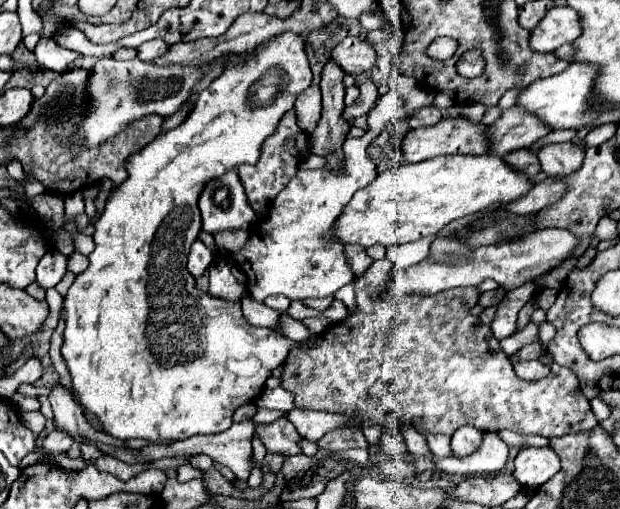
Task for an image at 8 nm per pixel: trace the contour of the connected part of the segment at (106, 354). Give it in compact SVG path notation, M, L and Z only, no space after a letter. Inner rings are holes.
M282 32L282 34L266 40L264 46L256 54L248 54L244 62L238 62L232 68L226 68L222 72L222 76L218 80L214 80L214 84L210 84L204 92L198 94L198 100L194 104L194 112L190 112L190 116L184 120L184 124L174 128L174 132L166 132L166 136L154 138L150 146L146 146L136 156L130 156L130 162L126 162L130 176L126 182L122 182L118 188L114 188L114 196L110 196L110 204L106 204L104 214L98 218L96 232L94 232L96 248L88 256L90 266L86 268L84 274L76 276L76 280L68 288L68 294L64 300L68 318L66 318L62 356L68 364L74 392L76 392L76 398L80 400L80 406L88 412L94 412L100 418L106 434L110 434L114 438L146 438L150 442L162 442L162 440L176 442L176 440L186 440L190 436L196 436L198 432L210 432L210 434L224 432L232 426L232 414L236 412L236 408L252 402L262 392L264 382L272 376L272 370L288 358L290 350L302 348L310 342L310 340L306 340L302 344L292 342L290 338L270 332L270 328L256 328L252 324L246 324L246 320L242 316L240 302L220 300L216 296L204 294L202 290L196 288L196 280L186 272L186 252L190 250L192 242L198 238L200 228L202 228L200 216L198 216L198 192L202 192L204 184L210 178L216 178L222 172L236 168L238 164L256 164L260 150L262 150L262 142L266 140L266 136L274 134L280 118L294 106L298 94L304 92L310 86L310 82L312 82L312 72L310 72L308 56L304 50L304 38L294 32Z

